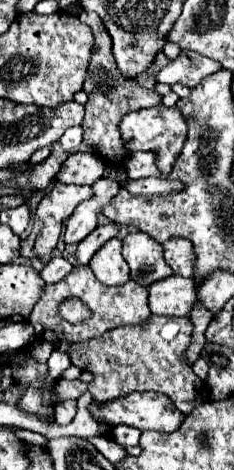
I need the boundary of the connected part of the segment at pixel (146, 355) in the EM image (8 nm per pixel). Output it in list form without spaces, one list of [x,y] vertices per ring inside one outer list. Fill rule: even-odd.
[[[151,315],[145,323],[121,325],[121,327],[109,329],[101,337],[95,337],[89,341],[81,341],[81,343],[55,341],[53,345],[57,351],[67,353],[69,361],[75,367],[79,367],[81,371],[89,371],[93,375],[93,379],[89,381],[89,393],[93,395],[95,401],[103,401],[103,403],[113,401],[113,399],[125,397],[133,391],[157,391],[157,393],[167,395],[173,401],[173,405],[177,405],[177,409],[181,413],[189,413],[207,401],[207,385],[183,361],[183,351],[189,347],[189,341],[191,341],[191,323],[187,317],[169,319],[169,317]]]

